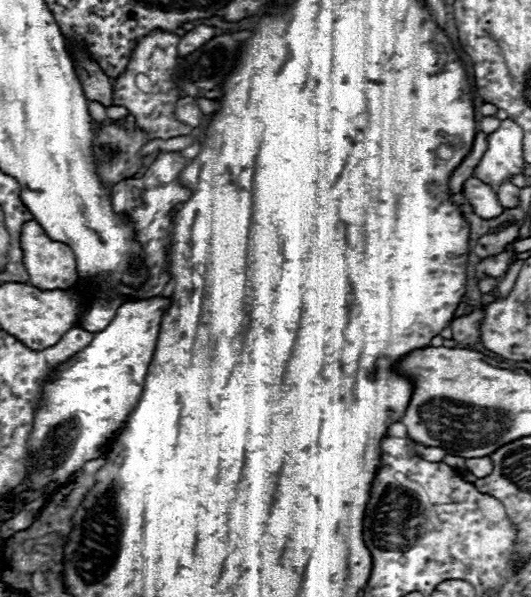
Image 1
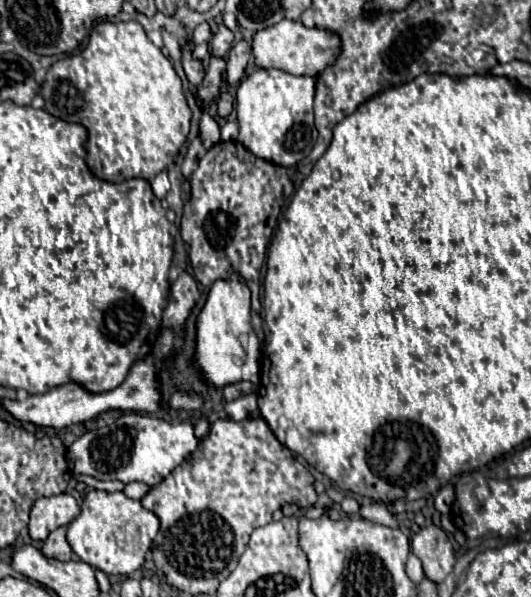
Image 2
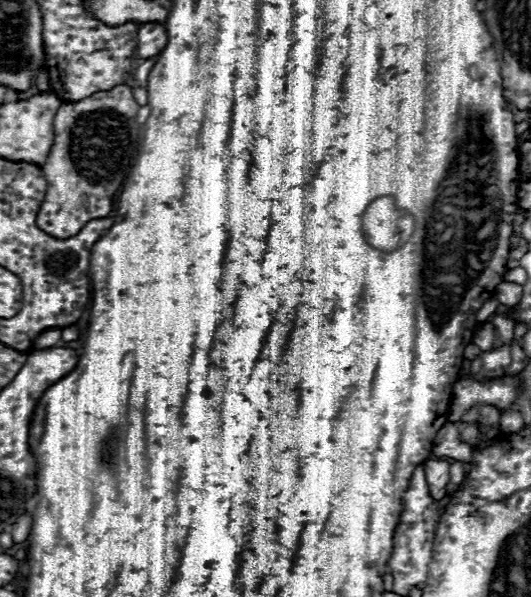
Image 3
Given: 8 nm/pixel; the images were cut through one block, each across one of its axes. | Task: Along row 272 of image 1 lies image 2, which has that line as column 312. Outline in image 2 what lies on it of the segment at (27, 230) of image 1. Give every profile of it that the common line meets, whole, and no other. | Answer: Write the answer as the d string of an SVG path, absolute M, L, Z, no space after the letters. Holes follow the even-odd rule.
M280 20L276 26L254 32L250 40L252 58L258 68L278 68L294 76L316 76L334 62L340 52L340 38L326 30L306 28L302 22Z

